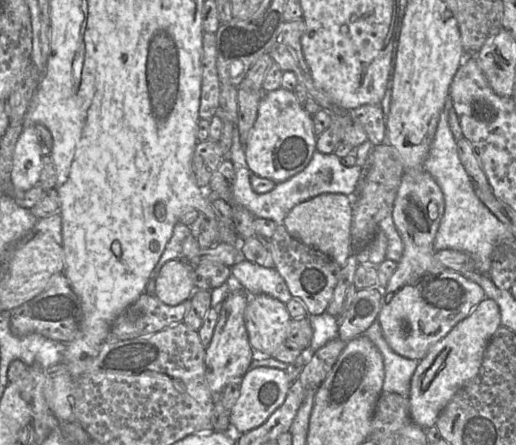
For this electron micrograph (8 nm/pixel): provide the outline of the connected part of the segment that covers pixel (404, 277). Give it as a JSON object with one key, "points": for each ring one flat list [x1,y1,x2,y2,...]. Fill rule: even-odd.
{"points":[[424,169,406,171,394,201,392,217,403,242,403,254,382,290,378,315,383,337,397,354,420,361,453,327,485,299,481,286,443,267,435,258,434,240,444,214,444,196]]}

